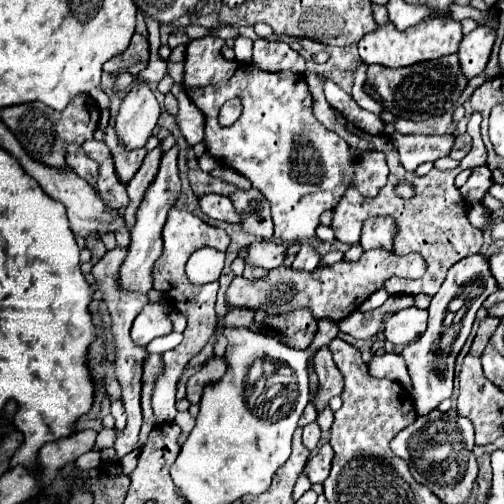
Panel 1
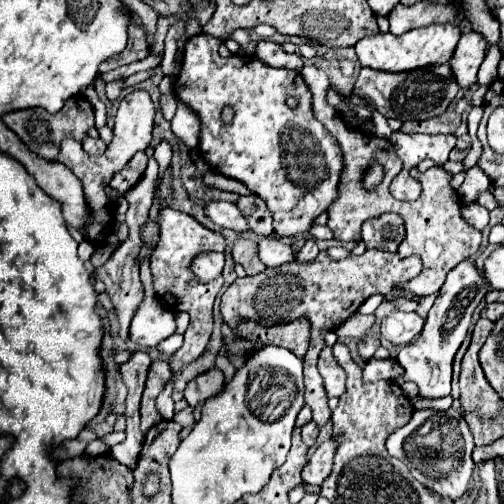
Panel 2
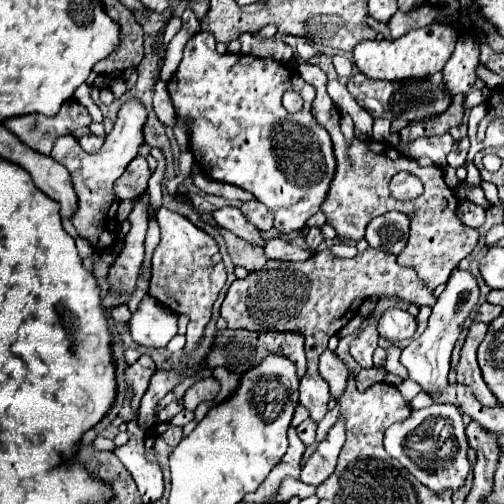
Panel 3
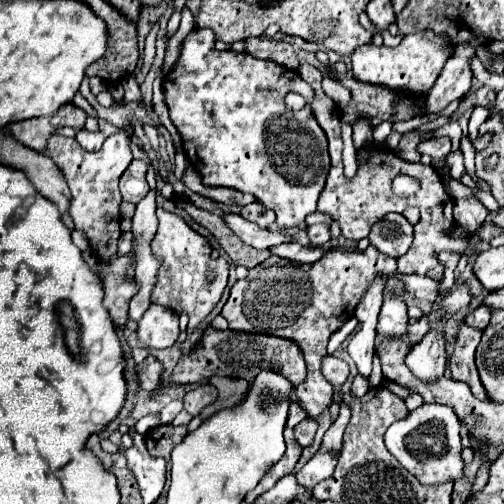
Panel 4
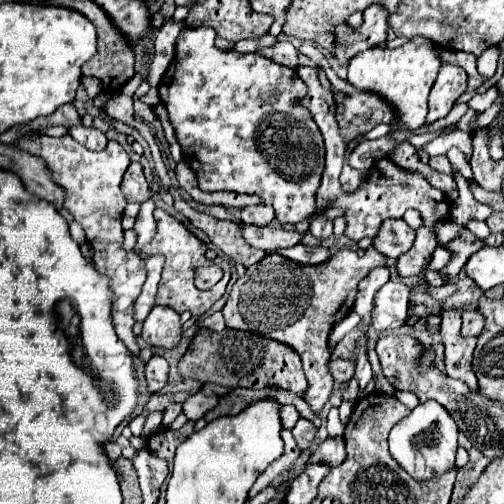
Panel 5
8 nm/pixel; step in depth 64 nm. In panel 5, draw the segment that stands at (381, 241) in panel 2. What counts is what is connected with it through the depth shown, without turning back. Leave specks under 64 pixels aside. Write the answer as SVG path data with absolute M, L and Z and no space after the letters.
M386 220L374 238L374 246L388 258L398 258L410 250L416 232L402 220Z

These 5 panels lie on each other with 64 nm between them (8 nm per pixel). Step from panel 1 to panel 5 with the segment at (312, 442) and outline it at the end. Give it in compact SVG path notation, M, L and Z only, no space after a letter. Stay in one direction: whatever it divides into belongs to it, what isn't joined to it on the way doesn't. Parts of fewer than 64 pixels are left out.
M300 417L300 420L296 422L296 428L292 428L292 434L294 434L294 440L298 444L298 448L304 452L312 446L314 442L314 436L316 436L317 428L306 418Z

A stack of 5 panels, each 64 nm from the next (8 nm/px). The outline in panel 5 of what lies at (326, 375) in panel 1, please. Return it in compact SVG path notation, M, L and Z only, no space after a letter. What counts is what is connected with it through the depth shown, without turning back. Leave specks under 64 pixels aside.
M332 360L330 362L332 376L338 382L348 382L354 376L354 368L356 368L356 364L352 360Z

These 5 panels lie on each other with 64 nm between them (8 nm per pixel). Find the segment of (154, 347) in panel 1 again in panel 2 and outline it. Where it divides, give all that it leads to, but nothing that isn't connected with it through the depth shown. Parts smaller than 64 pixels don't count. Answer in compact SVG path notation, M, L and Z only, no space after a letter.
M172 334L170 338L166 338L164 342L158 344L158 350L166 352L166 354L174 354L174 352L178 352L182 348L182 342L184 342L184 338L180 334Z

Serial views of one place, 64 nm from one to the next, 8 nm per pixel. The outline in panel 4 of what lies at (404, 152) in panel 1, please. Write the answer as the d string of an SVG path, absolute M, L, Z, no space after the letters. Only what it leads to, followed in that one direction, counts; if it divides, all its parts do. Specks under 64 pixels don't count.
M432 138L432 140L424 140L418 144L418 152L420 154L428 154L430 158L444 158L450 154L450 138Z

